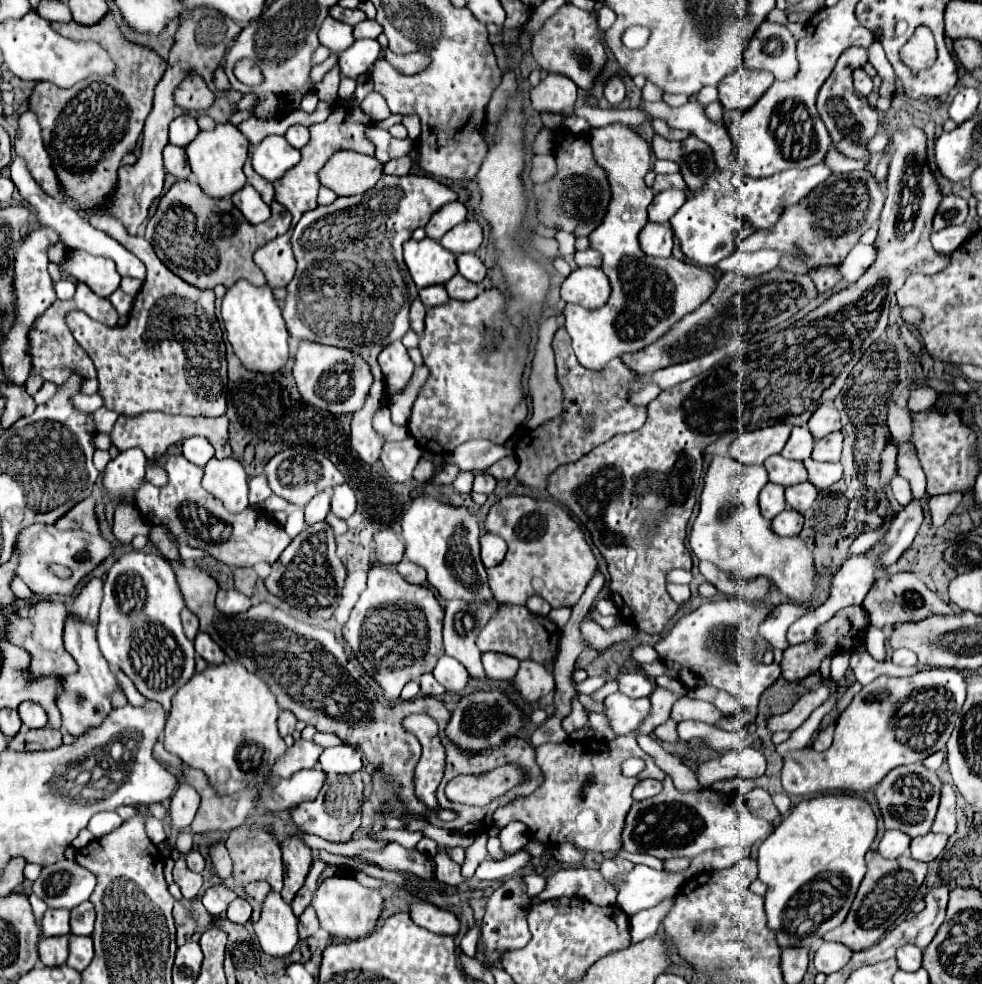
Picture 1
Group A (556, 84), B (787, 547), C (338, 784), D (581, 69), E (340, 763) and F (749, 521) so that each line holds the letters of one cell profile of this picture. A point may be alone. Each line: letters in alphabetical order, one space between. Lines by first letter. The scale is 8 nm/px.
A
B F
C
D
E

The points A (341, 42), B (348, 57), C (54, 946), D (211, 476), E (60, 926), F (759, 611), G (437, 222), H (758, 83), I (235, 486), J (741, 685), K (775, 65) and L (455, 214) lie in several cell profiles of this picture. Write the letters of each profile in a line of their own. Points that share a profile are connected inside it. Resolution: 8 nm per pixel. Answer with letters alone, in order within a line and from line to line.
A
B
C
D I
E
F J
G L
H
K

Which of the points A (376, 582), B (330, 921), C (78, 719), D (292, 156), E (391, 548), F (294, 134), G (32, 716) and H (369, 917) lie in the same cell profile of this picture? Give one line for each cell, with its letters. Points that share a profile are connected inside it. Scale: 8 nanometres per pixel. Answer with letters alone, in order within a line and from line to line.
A
B H
C
D
E
F
G

